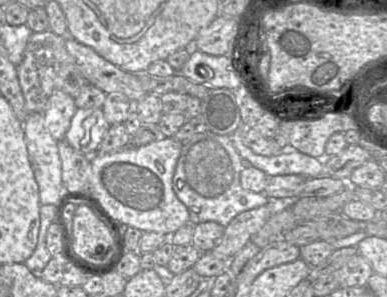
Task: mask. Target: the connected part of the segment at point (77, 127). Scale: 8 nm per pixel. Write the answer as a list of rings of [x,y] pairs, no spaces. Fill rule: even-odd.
[[[77,108],[64,140],[77,151],[91,157],[97,153],[110,126],[102,108]]]

